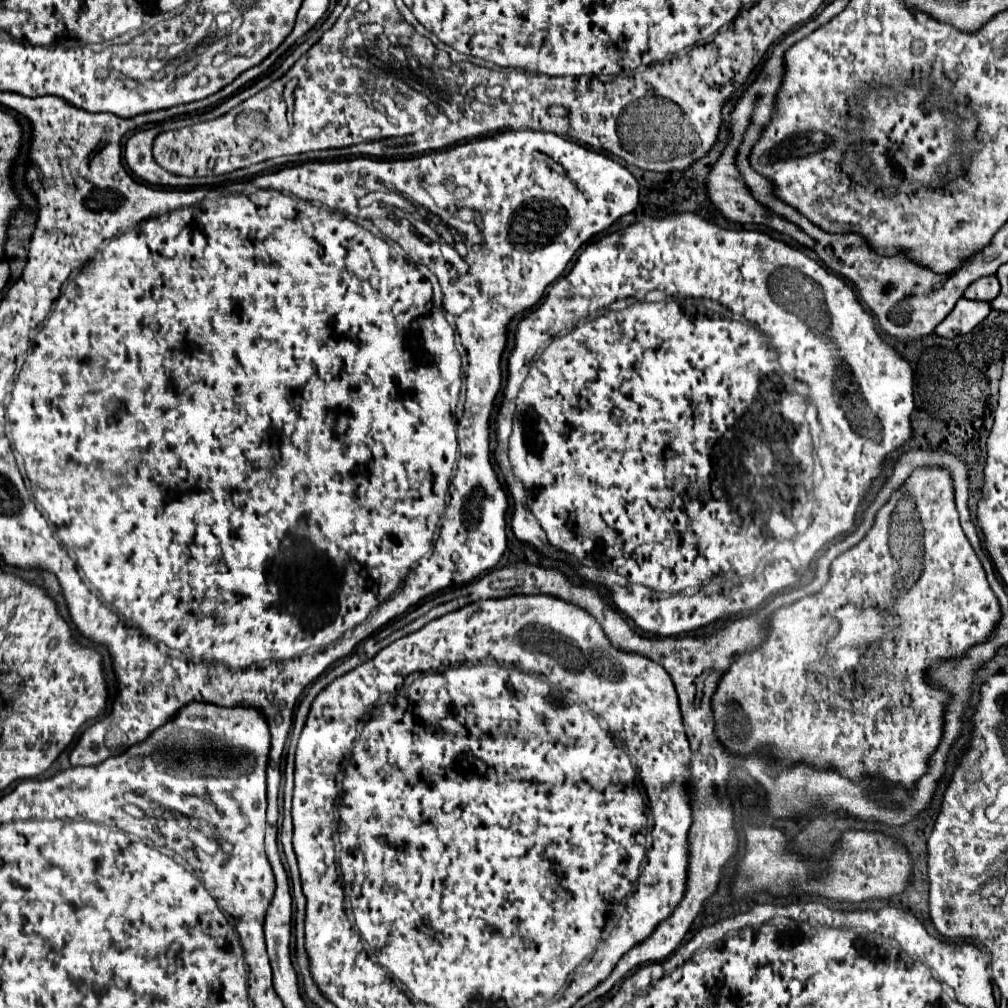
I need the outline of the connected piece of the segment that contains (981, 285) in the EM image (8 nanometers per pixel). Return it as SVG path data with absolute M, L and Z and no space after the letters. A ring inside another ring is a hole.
M995 276L981 278L965 290L965 298L981 300L981 302L991 302L991 300L995 300L997 294L999 294L999 280Z

